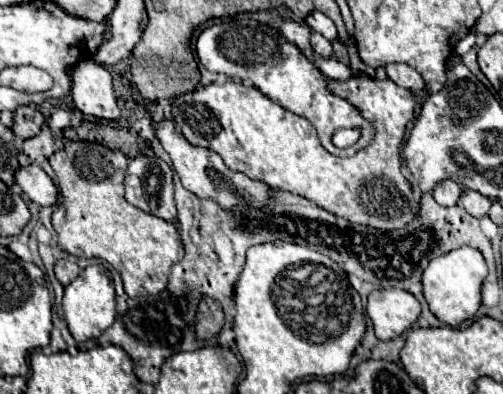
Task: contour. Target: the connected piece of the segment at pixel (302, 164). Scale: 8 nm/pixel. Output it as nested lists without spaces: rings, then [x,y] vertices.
[[[352,76],[348,82],[330,80],[330,90],[338,90],[342,98],[358,106],[378,130],[374,142],[350,158],[336,158],[326,152],[306,118],[272,102],[258,88],[234,80],[208,84],[176,96],[172,118],[190,144],[216,150],[230,170],[240,170],[276,190],[304,196],[356,224],[380,230],[406,226],[418,214],[412,186],[400,172],[400,144],[408,123],[415,118],[412,92],[396,86],[392,80],[360,76]]]

